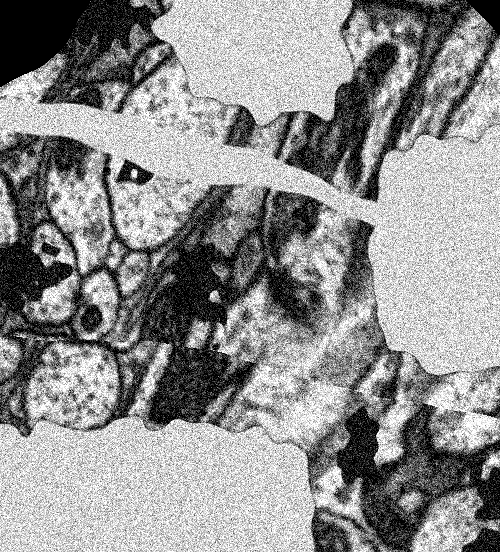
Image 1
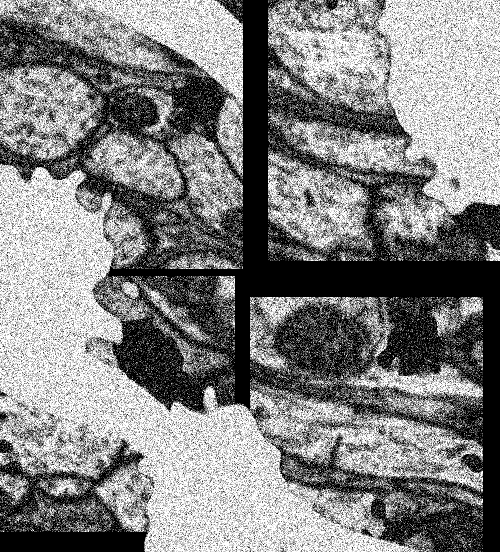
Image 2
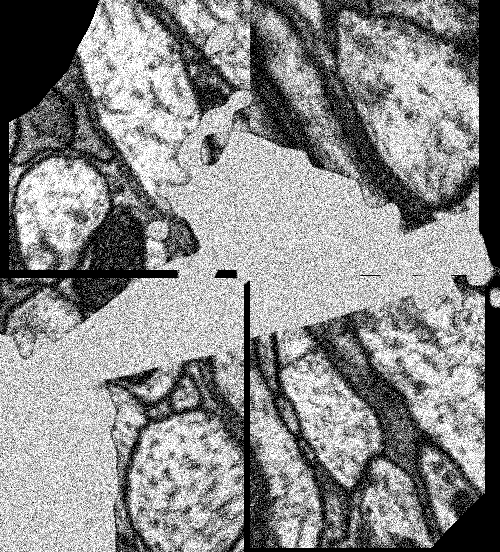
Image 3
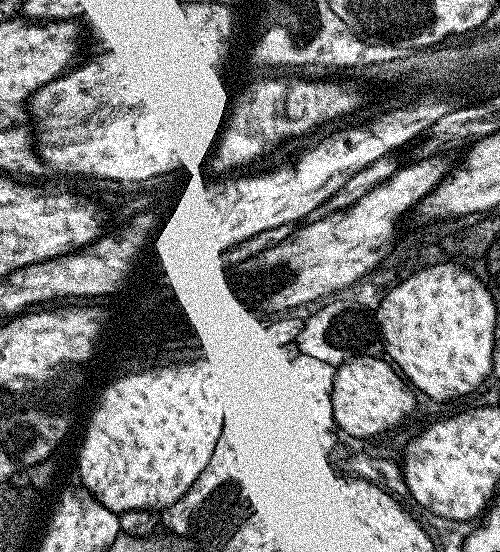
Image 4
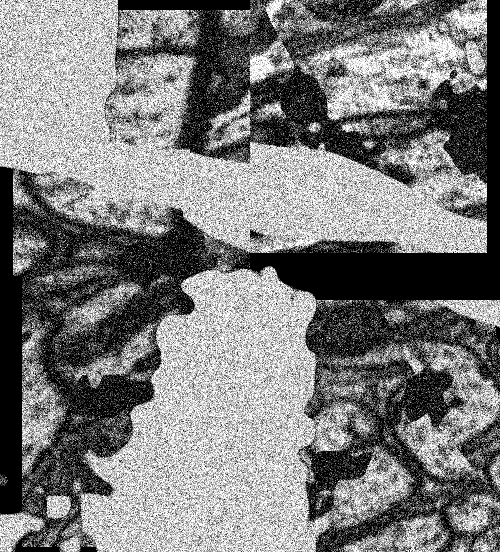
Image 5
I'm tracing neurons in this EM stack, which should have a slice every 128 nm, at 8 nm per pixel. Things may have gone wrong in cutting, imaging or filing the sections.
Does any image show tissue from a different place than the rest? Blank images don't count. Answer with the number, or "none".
none

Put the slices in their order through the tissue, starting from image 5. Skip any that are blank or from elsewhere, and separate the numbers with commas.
5, 1, 2, 4, 3

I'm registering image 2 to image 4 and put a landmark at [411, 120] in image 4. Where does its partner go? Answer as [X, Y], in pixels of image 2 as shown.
[308, 442]

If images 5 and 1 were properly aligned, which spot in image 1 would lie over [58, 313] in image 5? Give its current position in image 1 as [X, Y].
[409, 92]

